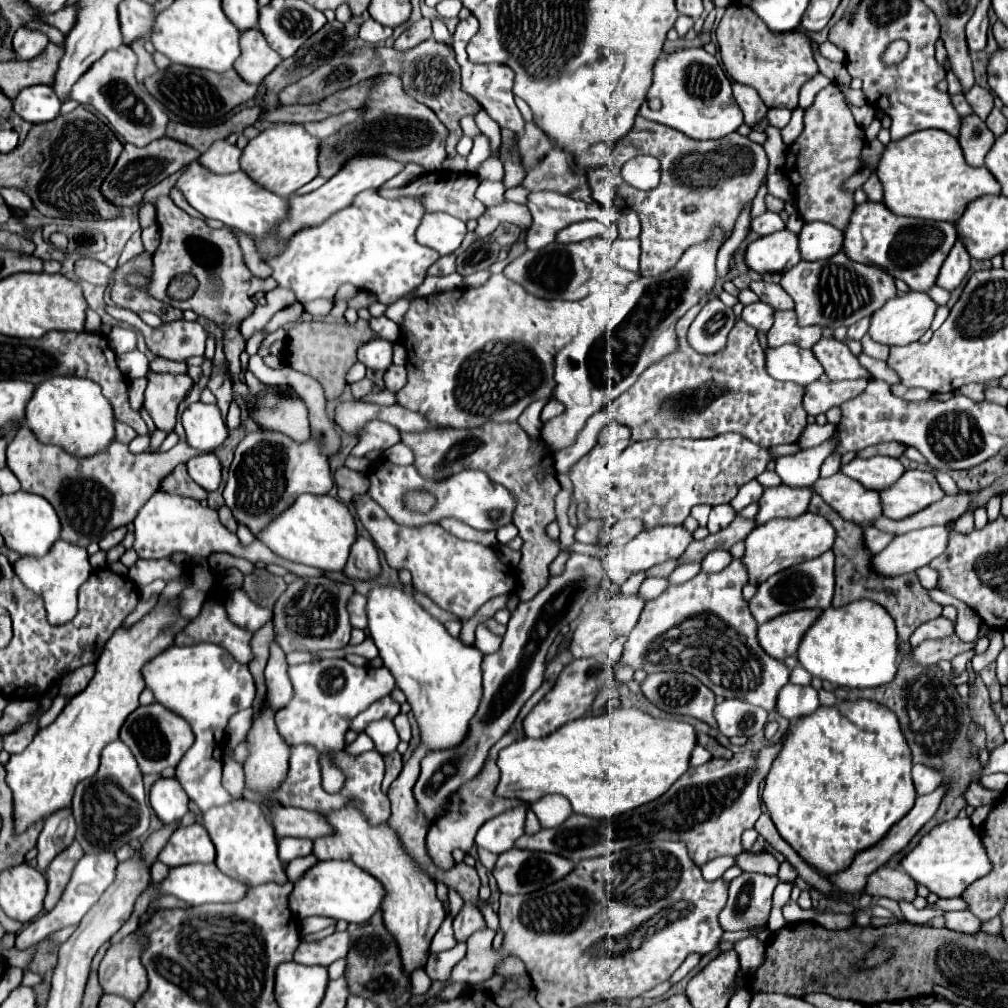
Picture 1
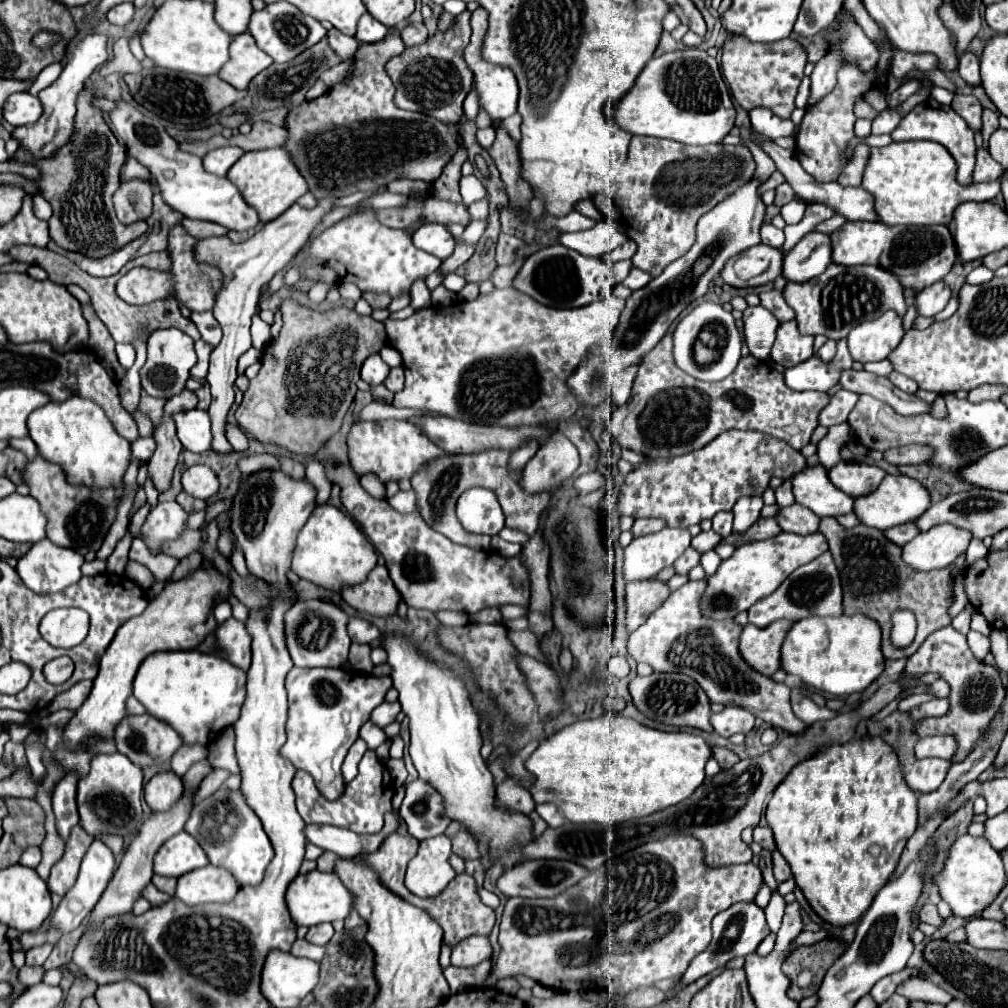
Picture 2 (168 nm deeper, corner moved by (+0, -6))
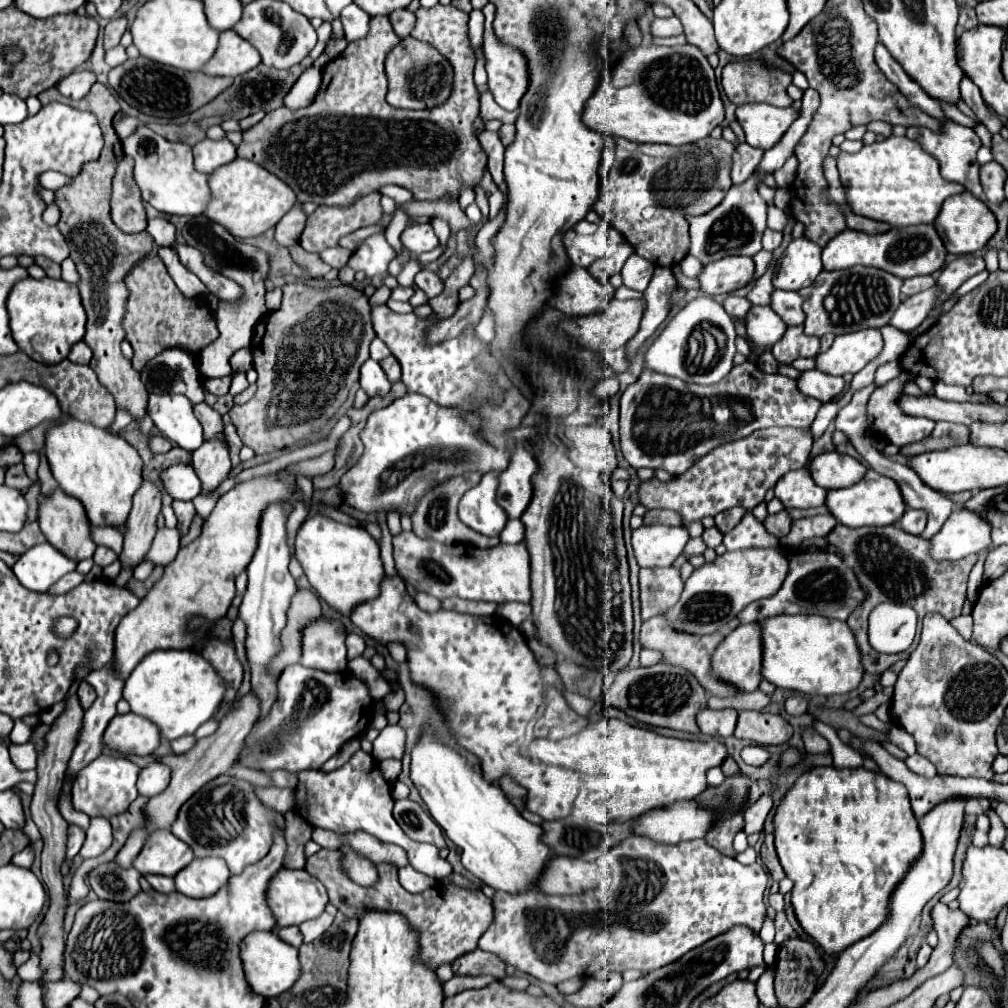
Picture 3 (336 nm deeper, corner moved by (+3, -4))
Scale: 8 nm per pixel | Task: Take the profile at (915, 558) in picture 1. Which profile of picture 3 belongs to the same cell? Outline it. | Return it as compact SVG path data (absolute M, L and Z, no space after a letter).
M956 508L950 514L948 522L942 526L942 530L930 538L930 554L938 562L940 560L960 560L960 558L964 558L968 554L980 552L982 548L990 548L990 544L992 544L992 540L990 540L990 526L988 526L988 522L984 522L982 518L978 518L970 510Z

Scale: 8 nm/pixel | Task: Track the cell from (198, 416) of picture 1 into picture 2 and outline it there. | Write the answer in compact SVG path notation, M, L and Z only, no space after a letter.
M187 410L173 414L177 438L189 452L207 452L211 448L211 422L205 410Z

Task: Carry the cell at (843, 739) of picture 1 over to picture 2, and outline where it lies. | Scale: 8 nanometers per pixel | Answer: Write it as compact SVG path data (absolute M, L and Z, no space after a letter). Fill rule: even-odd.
M867 736L847 744L833 744L811 760L797 764L783 784L775 788L765 818L773 830L777 850L791 866L795 884L801 888L809 906L825 922L845 928L861 920L871 900L895 872L901 852L917 828L917 796L907 786L899 770L899 760L891 756L891 748L883 740L871 740ZM873 844L881 848L879 858L869 854Z

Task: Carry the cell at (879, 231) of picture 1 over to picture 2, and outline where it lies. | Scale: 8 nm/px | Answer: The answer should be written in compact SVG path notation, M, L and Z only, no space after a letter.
M845 222L841 228L837 228L831 234L831 248L833 248L831 258L835 264L841 266L875 264L895 274L905 288L915 288L915 290L923 290L925 286L943 280L957 258L955 240L947 226L899 228L881 222L875 224Z

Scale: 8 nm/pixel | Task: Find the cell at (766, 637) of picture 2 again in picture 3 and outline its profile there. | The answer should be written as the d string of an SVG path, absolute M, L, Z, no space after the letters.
M740 624L732 630L712 656L712 670L742 692L758 690L762 682L760 624Z

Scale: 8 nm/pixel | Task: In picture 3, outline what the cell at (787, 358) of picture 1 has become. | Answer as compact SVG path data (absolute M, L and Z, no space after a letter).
M816 368L804 370L796 380L796 384L800 386L800 392L804 392L806 396L818 398L822 402L830 402L844 390L842 376L824 374L822 370L816 370Z

